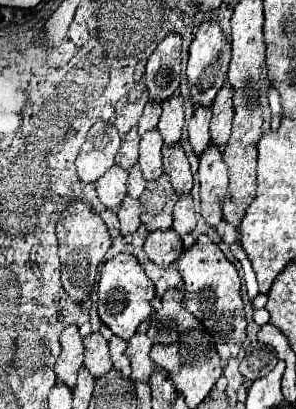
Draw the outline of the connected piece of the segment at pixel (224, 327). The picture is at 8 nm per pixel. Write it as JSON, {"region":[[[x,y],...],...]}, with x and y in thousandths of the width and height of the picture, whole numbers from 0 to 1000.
{"region":[[[672,577],[659,597],[645,606],[625,606],[591,641],[625,689],[618,748],[659,778],[672,778],[686,797],[706,807],[706,817],[726,826],[726,846],[753,885],[767,885],[774,875],[801,875],[801,861],[828,836],[828,812],[834,812],[821,733],[807,724],[814,694],[807,694],[801,655],[699,577]]]}

